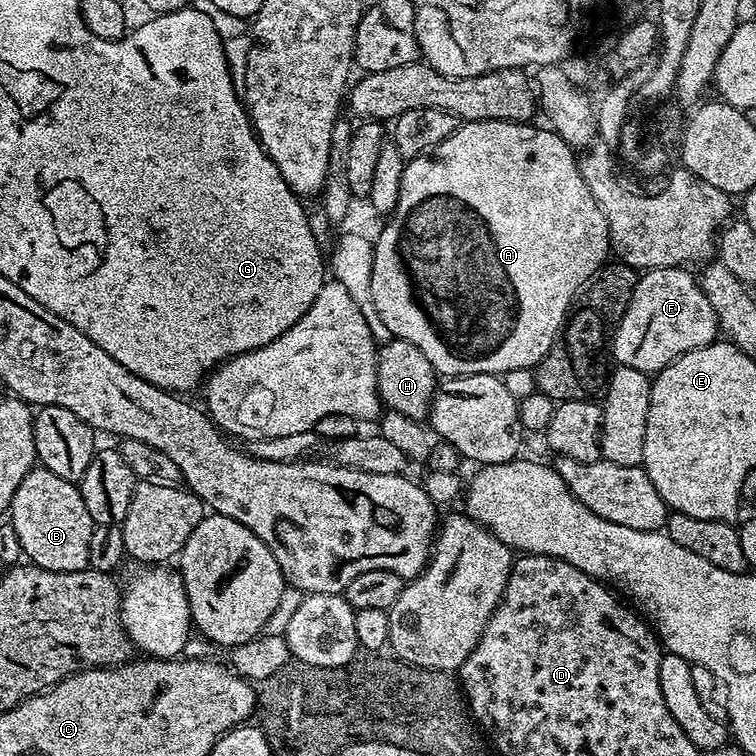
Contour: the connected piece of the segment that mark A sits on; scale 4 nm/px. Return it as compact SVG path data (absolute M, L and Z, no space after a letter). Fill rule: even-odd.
M469 120L455 128L430 154L411 157L404 166L402 190L398 194L396 208L385 219L388 221L384 229L374 236L373 277L370 278L374 306L382 322L386 322L389 337L414 342L414 346L418 346L418 350L430 358L441 377L502 374L506 370L519 368L535 369L552 349L553 342L563 329L573 307L572 299L576 291L583 289L605 267L604 259L610 256L608 223L602 210L598 210L594 194L590 194L590 186L586 186L582 178L577 153L551 127L535 128L534 125L532 122L514 120Z

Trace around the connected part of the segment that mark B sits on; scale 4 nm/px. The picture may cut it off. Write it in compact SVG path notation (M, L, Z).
M34 466L22 478L10 509L10 523L24 556L31 563L55 572L73 572L88 567L90 534L94 527L90 510L82 502L79 487L66 478L58 478L42 466Z

